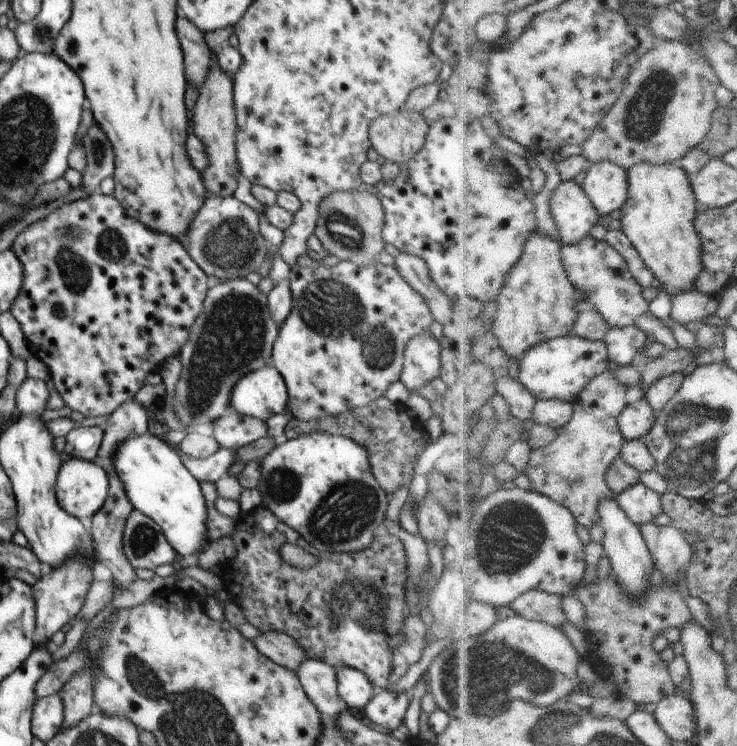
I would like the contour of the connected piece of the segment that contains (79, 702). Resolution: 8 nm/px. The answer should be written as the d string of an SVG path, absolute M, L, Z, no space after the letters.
M84 670L84 672L78 672L76 676L72 676L70 682L62 687L59 695L64 703L63 728L72 728L96 709L92 672Z

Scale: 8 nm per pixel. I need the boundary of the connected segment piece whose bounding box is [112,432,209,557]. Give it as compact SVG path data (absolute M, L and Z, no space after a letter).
M148 432L120 442L112 456L112 464L133 508L154 520L168 544L182 557L199 555L208 546L208 504L200 483L188 472L179 454L180 451L170 448L167 441Z

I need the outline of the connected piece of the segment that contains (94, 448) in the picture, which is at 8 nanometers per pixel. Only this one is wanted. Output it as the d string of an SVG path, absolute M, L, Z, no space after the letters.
M75 426L65 436L65 451L72 458L93 461L97 456L103 436L103 427Z

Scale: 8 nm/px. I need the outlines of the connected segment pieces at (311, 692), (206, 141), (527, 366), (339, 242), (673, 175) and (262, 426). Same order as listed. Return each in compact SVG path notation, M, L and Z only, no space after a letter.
M308 655L298 666L297 676L304 692L325 721L335 720L338 714L342 714L342 701L338 696L338 680L333 666L321 660L314 660Z
M215 57L204 84L199 86L199 97L194 110L194 134L202 140L208 156L208 168L201 172L209 196L232 196L238 186L239 166L236 154L237 118L233 102L233 77L228 76Z
M570 335L532 348L520 363L519 378L539 401L566 400L576 404L589 384L613 367L609 344L605 340L593 341Z
M360 188L350 192L334 192L322 200L318 208L318 224L313 232L313 244L334 254L344 262L358 266L378 264L378 256L384 252L386 242L382 238L385 214L374 190Z
M642 162L629 174L630 200L622 209L622 230L637 245L642 258L672 301L684 292L696 292L698 280L706 268L705 245L696 230L700 202L689 172L676 163L656 166Z
M232 412L217 418L210 427L211 435L222 448L237 450L267 436L267 424L258 418Z

